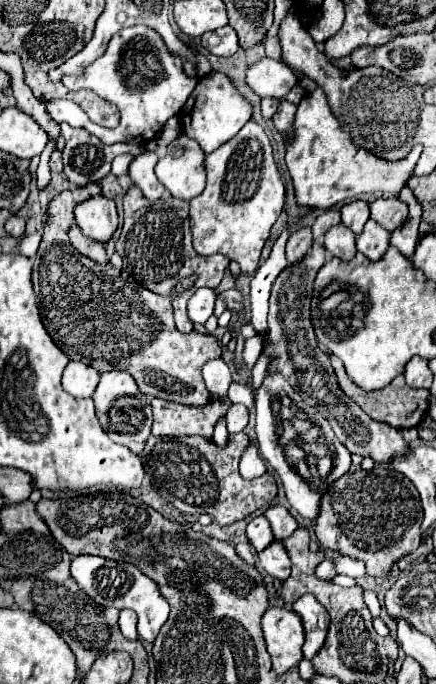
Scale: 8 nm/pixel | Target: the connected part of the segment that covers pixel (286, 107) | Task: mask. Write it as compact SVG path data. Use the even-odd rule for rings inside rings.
M282 98L282 104L280 104L280 108L278 108L278 112L274 114L274 126L276 126L276 130L278 132L282 132L282 136L286 134L286 136L292 136L292 126L294 126L294 114L296 114L296 106L294 104L290 104L290 102L286 102L284 98Z

